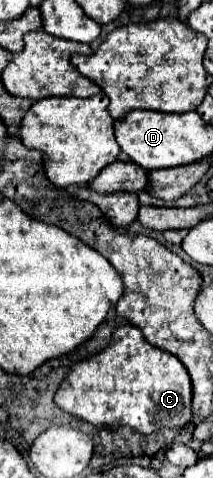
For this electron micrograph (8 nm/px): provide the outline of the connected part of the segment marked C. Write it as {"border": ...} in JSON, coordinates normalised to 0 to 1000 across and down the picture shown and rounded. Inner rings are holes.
{"border":[[[573,680],[526,697],[526,713],[451,743],[357,759],[310,785],[254,831],[263,847],[451,893],[620,893],[667,910],[704,910],[761,893],[854,893],[901,877],[901,805],[873,768],[808,738],[704,722],[667,692],[629,680]]]}

